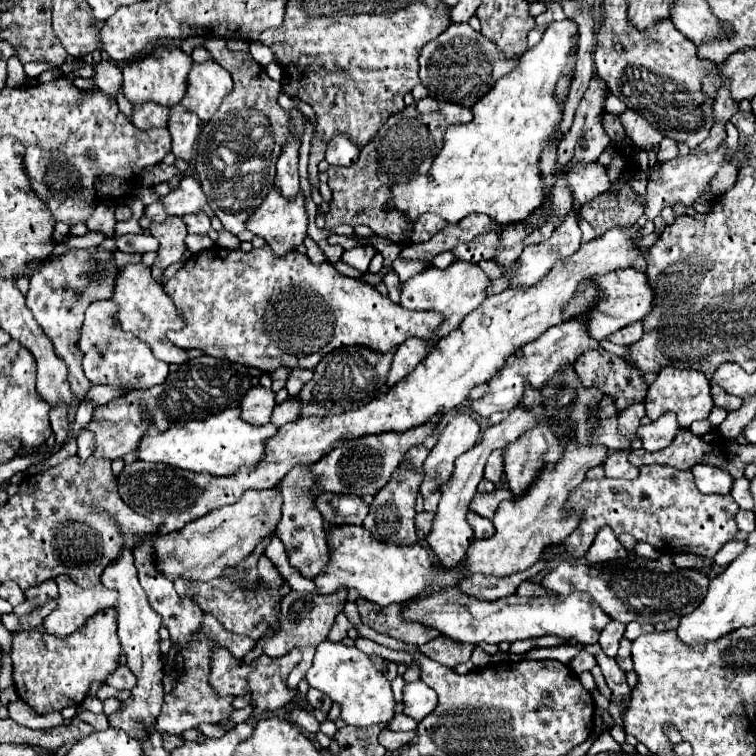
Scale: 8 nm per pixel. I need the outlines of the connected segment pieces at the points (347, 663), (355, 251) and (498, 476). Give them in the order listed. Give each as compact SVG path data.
M324 639L316 647L314 663L306 673L310 687L326 693L334 703L340 705L340 719L352 727L370 727L374 723L386 723L394 717L396 701L392 697L390 681L374 665L374 661L356 647L344 645L342 641L334 643Z
M352 247L342 253L342 261L360 269L362 273L368 269L372 257L374 257L374 247Z
M496 449L488 461L486 461L486 469L484 469L484 479L492 481L492 483L500 483L502 481L502 473L504 473L504 467L502 467L502 449Z

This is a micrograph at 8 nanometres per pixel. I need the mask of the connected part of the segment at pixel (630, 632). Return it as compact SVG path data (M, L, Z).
M628 623L628 625L626 625L626 633L624 633L624 637L626 637L626 639L630 639L630 641L634 641L636 637L640 637L642 633L648 633L648 631L650 631L650 625Z

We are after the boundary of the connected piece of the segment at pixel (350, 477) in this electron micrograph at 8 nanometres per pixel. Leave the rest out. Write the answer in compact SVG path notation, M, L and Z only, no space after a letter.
M432 419L426 423L426 427L414 427L414 431L406 431L402 435L394 435L394 431L390 431L382 435L366 435L354 443L344 443L342 447L330 451L330 455L324 455L312 467L312 471L322 471L322 479L326 479L326 491L330 493L376 495L390 481L394 467L398 467L398 455L402 455L402 451L408 451L412 445L422 443L424 437L432 433L436 421L438 419Z

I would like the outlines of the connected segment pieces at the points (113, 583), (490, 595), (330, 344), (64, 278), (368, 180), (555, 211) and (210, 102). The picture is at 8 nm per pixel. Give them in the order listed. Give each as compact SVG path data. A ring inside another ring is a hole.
M122 547L118 559L114 559L102 573L100 583L106 587L114 587L120 597L116 603L116 621L118 621L118 637L122 643L122 653L126 655L126 665L130 671L134 671L138 683L132 689L132 697L124 701L124 709L114 713L110 717L110 725L124 729L128 735L134 735L138 741L146 735L146 729L154 723L158 717L158 711L164 703L164 689L162 689L162 677L164 677L164 663L160 659L160 635L158 629L162 627L162 619L154 615L146 593L142 591L138 583L138 571L134 567L132 551L128 547Z
M540 563L532 565L530 569L526 571L518 571L518 573L512 573L512 575L506 575L506 577L496 577L496 575L472 575L472 577L466 577L462 581L458 581L454 587L468 595L468 597L474 597L474 599L484 599L484 601L496 601L496 599L502 599L502 597L508 597L508 595L514 595L516 587L534 577L538 571L542 569Z
M268 245L248 253L212 247L192 255L184 267L164 283L163 288L184 317L184 327L166 335L170 343L182 349L200 349L206 355L238 361L270 373L280 365L292 369L314 369L322 355L342 345L366 345L376 351L388 351L394 345L404 343L408 337L434 339L434 327L442 323L442 315L434 315L434 311L404 309L380 295L374 285L340 275L332 263L314 265L306 255L296 251L288 251L286 255L278 257Z
M90 247L90 249L66 251L62 257L56 257L52 261L44 263L30 277L26 305L32 311L38 325L48 335L48 339L54 343L56 355L66 361L68 371L70 371L72 393L80 401L86 399L92 383L86 379L86 375L82 371L82 351L78 351L78 347L76 347L78 331L82 327L86 307L96 299L110 299L110 275L114 275L114 271L118 271L118 267L112 263L110 251L104 251L102 247ZM78 293L82 293L82 297L76 301L74 297Z
M424 97L404 107L400 113L390 115L378 129L378 133L360 149L360 159L350 167L328 167L328 187L332 191L330 211L326 213L326 229L334 229L342 223L346 225L368 225L376 235L390 239L398 245L424 243L434 233L442 231L448 221L434 213L422 213L418 219L408 219L402 211L388 207L390 189L394 179L414 179L416 175L426 175L444 147L444 135L448 125L454 123L470 123L474 119L472 109L458 105L436 101L432 97Z
M554 187L550 201L546 201L538 211L530 213L526 221L522 221L528 227L524 245L536 245L546 241L572 211L574 211L572 193L566 187Z
M216 61L202 65L194 63L188 93L186 99L182 99L182 105L188 111L194 111L204 123L208 123L230 91L232 77L228 71L224 71L224 67L220 67Z

